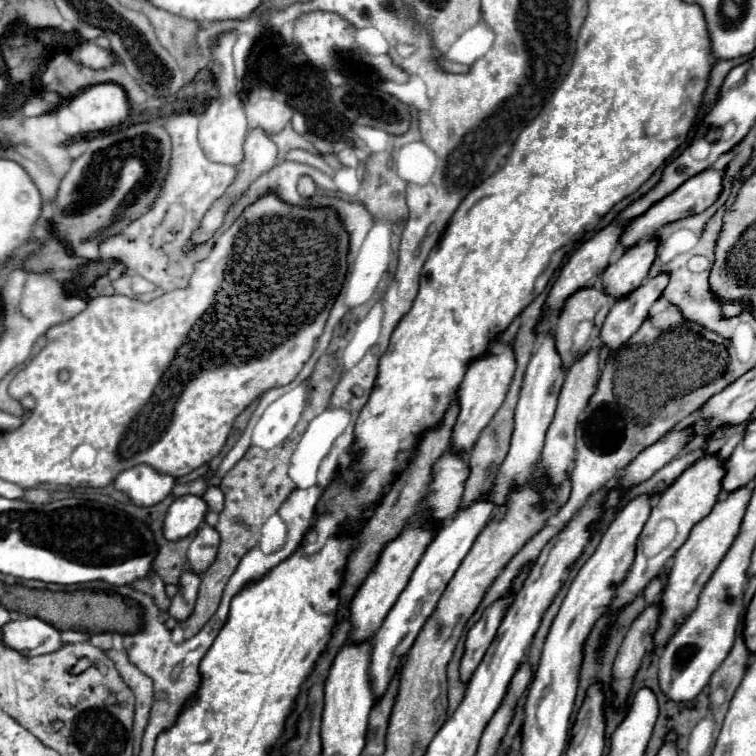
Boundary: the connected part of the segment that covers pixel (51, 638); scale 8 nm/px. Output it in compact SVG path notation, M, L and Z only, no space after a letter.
M39 618L13 620L5 624L5 628L1 630L1 636L9 648L21 652L23 656L51 654L65 646L61 632Z

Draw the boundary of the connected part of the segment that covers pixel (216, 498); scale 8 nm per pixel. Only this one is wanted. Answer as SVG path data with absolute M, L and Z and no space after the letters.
M209 486L203 494L203 500L207 502L209 510L223 510L223 492L217 486Z

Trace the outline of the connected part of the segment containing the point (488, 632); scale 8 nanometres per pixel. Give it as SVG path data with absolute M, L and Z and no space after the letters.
M525 564L519 570L519 574L515 576L515 580L513 580L513 590L507 596L495 600L489 608L485 608L485 612L479 618L479 622L467 632L467 638L465 638L465 654L463 654L461 666L459 666L459 678L461 678L463 684L467 684L471 680L473 672L477 670L479 662L483 660L489 644L493 642L493 638L497 634L497 628L503 622L503 616L507 614L509 606L513 604L515 594L521 590L521 586L523 586L525 578L529 576L531 568L533 568L533 564Z

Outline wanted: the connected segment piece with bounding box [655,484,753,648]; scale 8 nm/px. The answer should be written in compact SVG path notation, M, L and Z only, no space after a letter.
M751 484L741 486L733 492L721 494L711 514L693 526L685 544L675 552L671 560L671 570L667 576L665 592L661 598L661 604L665 604L665 616L661 616L661 628L657 628L655 648L663 648L673 636L673 632L677 630L677 626L685 620L685 616L689 616L689 612L693 612L693 608L697 606L699 592L703 590L703 586L707 584L707 580L711 578L711 574L715 572L715 568L719 566L727 550L731 548L733 540L737 538L737 532L741 530L741 520L745 516L745 508L749 504L751 494L753 494Z

